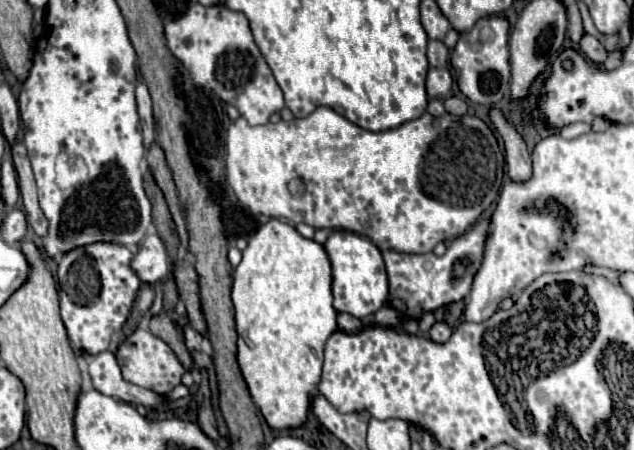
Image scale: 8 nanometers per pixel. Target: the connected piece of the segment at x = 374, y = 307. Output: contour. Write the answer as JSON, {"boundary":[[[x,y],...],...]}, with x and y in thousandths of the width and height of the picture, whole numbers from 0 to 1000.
{"boundary":[[[528,511],[519,520],[509,551],[522,582],[525,684],[532,693],[547,693],[547,698],[573,711],[576,702],[591,698],[604,676],[610,673],[614,633],[607,587],[604,587],[598,551],[585,533],[579,533],[576,524],[566,524],[560,516]]]}

